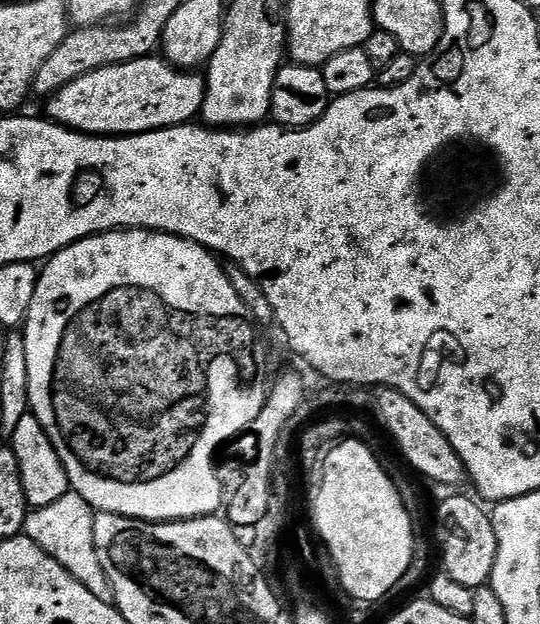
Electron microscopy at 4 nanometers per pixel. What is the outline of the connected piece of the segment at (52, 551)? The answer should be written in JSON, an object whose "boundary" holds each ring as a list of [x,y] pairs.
{"boundary":[[[70,490],[50,506],[33,509],[26,520],[24,534],[32,538],[32,542],[36,542],[40,550],[44,550],[44,554],[56,558],[56,562],[60,562],[60,566],[64,566],[64,570],[68,570],[72,578],[76,578],[85,588],[92,590],[96,598],[110,602],[114,599],[114,591],[110,589],[104,566],[100,566],[100,558],[96,558],[94,514],[95,509],[91,508],[88,502],[84,502],[80,494]]]}

